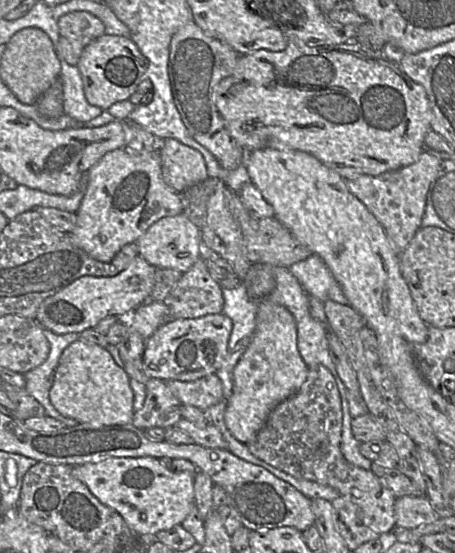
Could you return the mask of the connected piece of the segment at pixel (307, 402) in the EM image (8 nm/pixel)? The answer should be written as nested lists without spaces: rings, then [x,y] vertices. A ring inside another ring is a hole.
[[[311,365],[300,389],[269,413],[248,448],[257,458],[298,479],[336,489],[358,506],[365,525],[380,535],[390,535],[397,527],[396,497],[370,469],[358,467],[344,458],[340,449],[342,420],[342,400],[333,375],[323,365]]]

